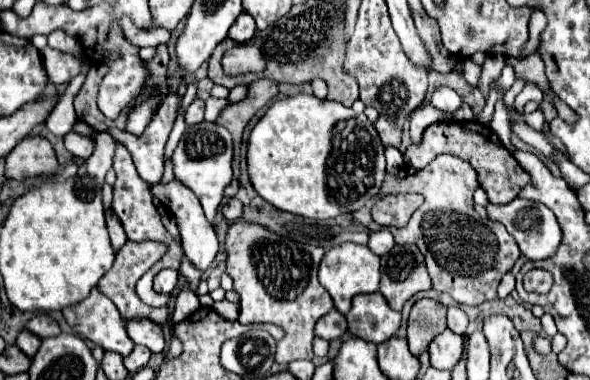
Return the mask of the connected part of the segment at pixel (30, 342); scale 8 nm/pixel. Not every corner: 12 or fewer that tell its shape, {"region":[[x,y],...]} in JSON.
{"region":[[22,330],[16,346],[32,358],[40,348],[40,338]]}

